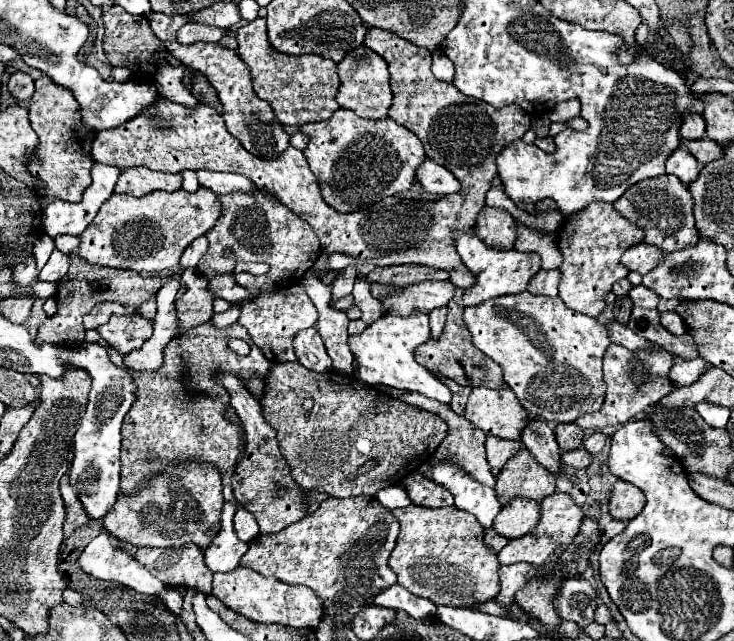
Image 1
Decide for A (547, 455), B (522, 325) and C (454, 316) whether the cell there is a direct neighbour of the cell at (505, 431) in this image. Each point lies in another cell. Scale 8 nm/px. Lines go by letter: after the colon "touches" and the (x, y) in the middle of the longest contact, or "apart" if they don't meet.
A: touches (524, 428)
B: touches (519, 400)
C: touches (488, 388)

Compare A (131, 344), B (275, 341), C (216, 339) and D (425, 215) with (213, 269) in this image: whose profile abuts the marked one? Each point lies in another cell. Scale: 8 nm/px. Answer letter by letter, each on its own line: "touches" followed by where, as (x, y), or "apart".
A: apart
B: touches (277, 290)
C: apart
D: touches (297, 215)

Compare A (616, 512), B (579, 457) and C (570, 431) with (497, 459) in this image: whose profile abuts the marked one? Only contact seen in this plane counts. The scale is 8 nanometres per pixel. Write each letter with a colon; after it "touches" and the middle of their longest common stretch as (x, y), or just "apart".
A: apart
B: apart
C: apart

